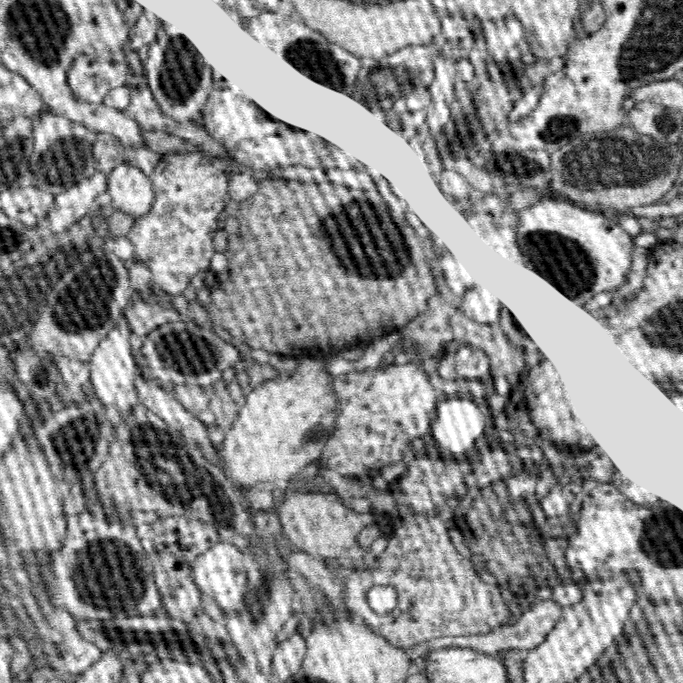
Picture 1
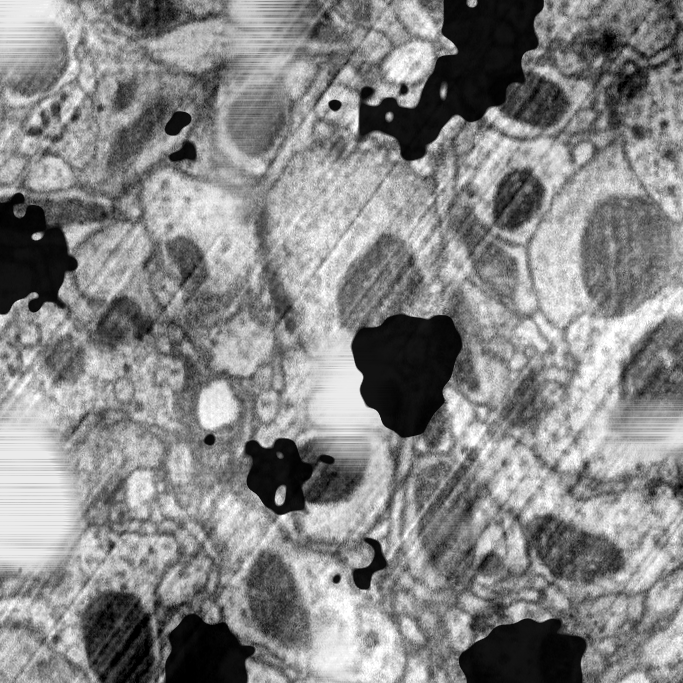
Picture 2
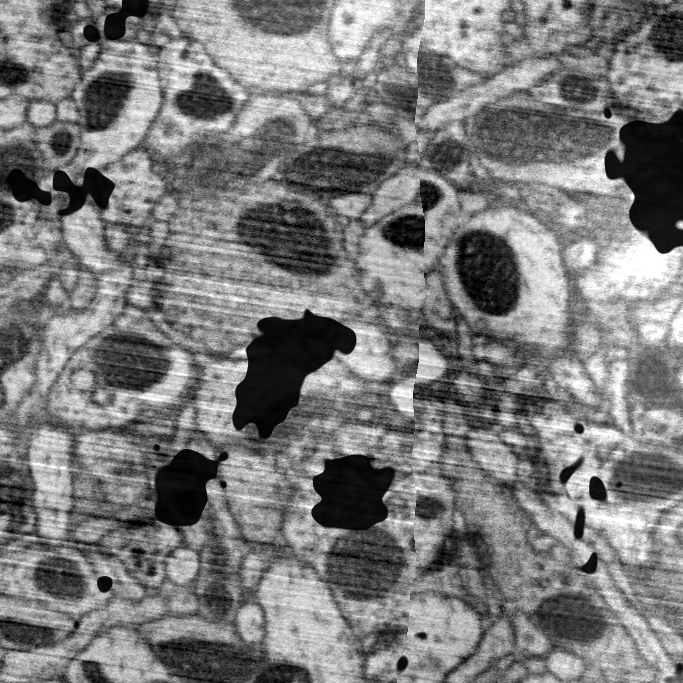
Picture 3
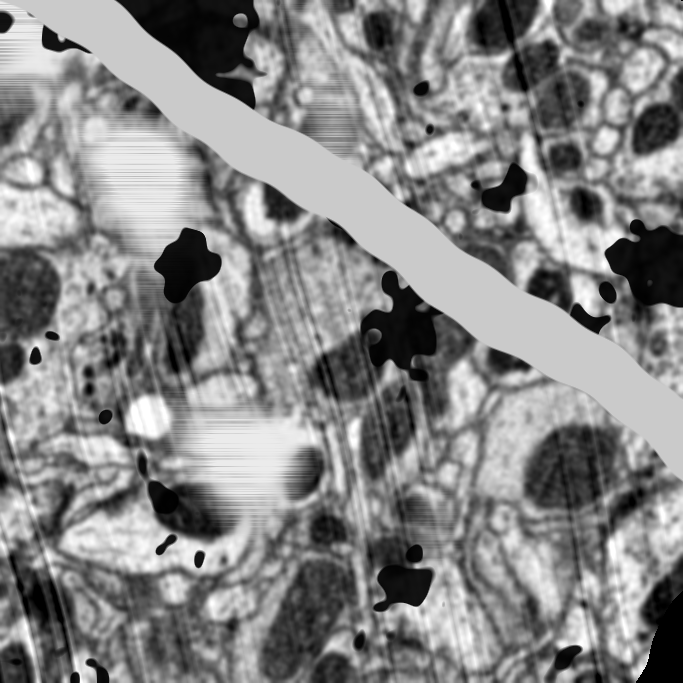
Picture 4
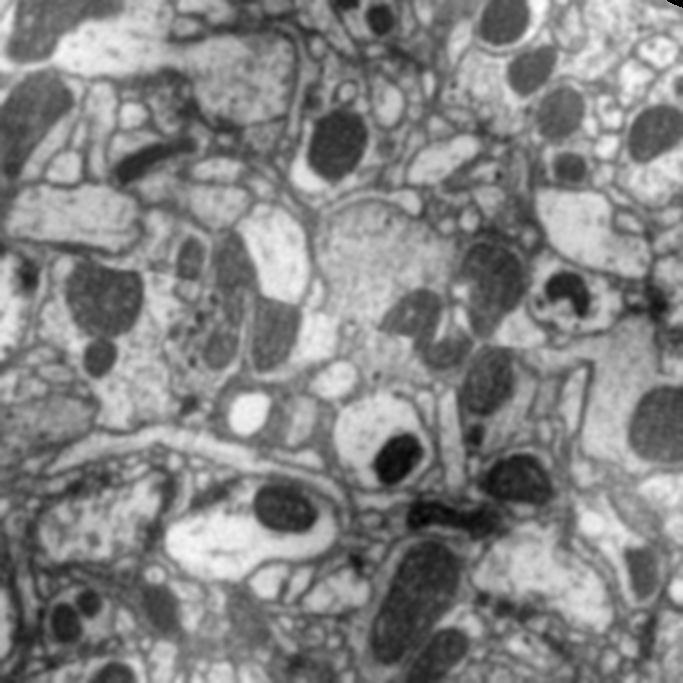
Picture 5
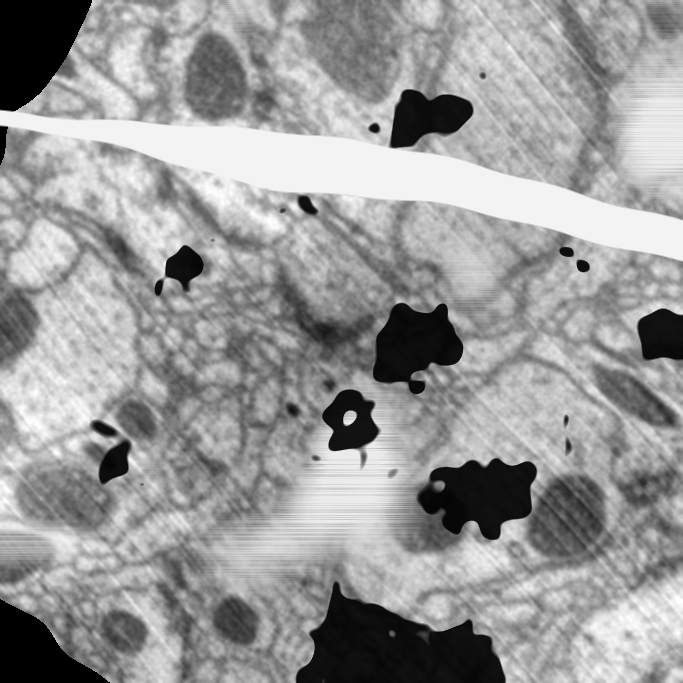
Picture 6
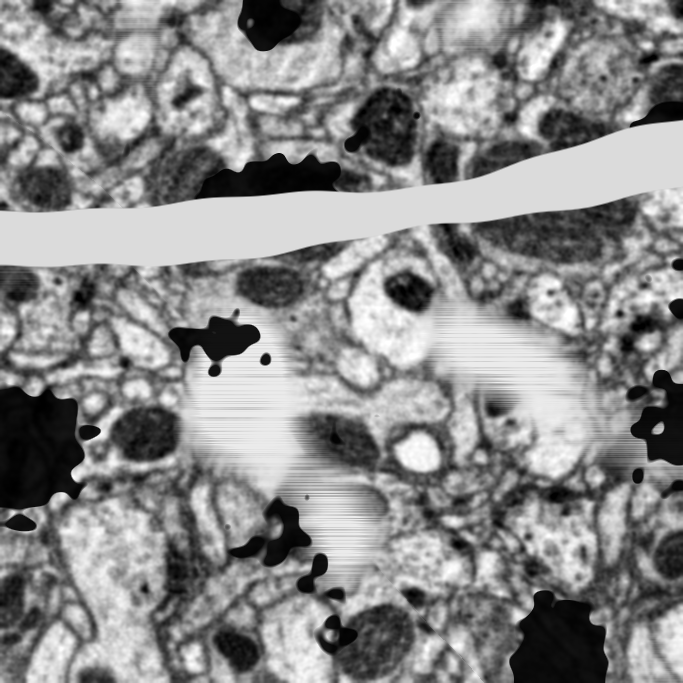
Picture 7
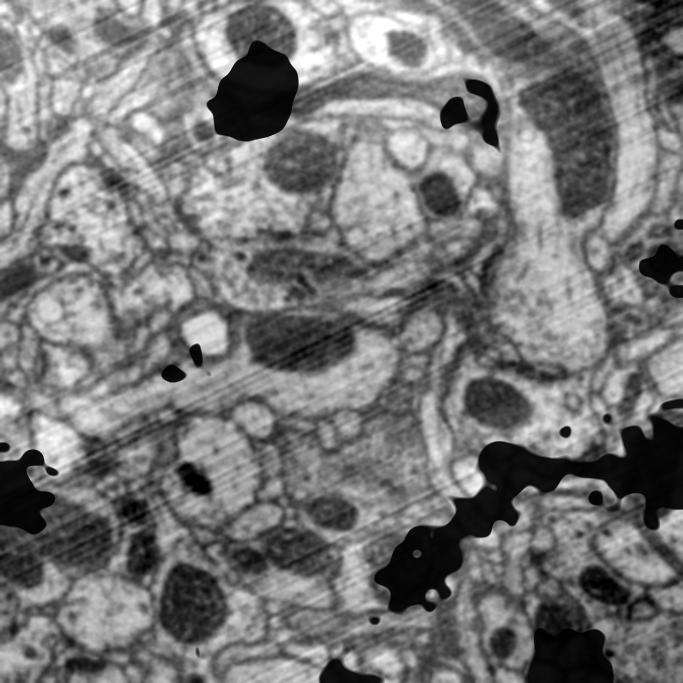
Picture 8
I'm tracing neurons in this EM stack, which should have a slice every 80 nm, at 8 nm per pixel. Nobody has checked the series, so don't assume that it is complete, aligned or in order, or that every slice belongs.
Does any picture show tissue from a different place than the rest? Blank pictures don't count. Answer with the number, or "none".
6

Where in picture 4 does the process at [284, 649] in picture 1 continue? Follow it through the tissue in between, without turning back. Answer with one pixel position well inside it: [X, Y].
[28, 171]

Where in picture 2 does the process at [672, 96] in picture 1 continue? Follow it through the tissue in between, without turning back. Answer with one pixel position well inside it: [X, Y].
[517, 558]

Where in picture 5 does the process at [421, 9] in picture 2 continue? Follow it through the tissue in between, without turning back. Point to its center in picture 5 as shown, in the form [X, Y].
[578, 225]

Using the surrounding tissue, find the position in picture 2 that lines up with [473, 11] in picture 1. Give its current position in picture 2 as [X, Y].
[582, 361]

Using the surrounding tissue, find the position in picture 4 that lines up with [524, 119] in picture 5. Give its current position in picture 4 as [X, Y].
[518, 118]

